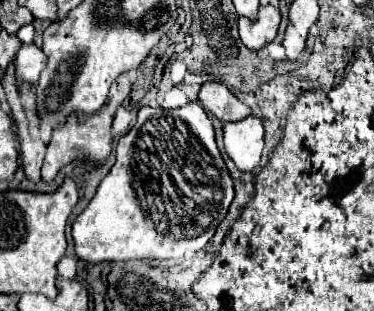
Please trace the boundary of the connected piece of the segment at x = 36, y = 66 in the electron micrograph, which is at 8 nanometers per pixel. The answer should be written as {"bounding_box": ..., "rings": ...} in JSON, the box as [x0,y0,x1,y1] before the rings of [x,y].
{"bounding_box":[16,43,46,85],"rings":[[[34,43],[24,45],[16,57],[16,85],[22,85],[22,83],[36,85],[42,69],[46,69],[44,51]]]}

